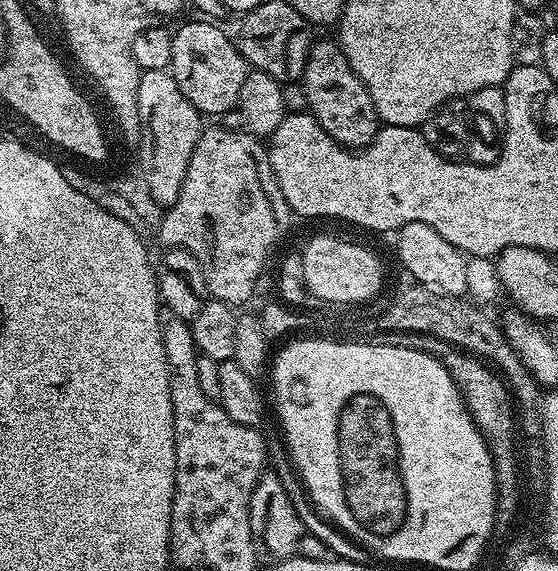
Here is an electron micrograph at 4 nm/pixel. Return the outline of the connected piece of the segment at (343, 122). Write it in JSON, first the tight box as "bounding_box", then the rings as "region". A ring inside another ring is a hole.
{"bounding_box":[301,41,381,148],"region":[[[316,41],[312,45],[305,72],[301,79],[304,94],[307,97],[306,109],[315,117],[317,124],[337,140],[337,144],[344,148],[362,148],[370,146],[381,129],[379,113],[373,104],[373,96],[361,84],[361,80],[349,68],[349,60],[345,60],[343,50],[338,41]]]}

